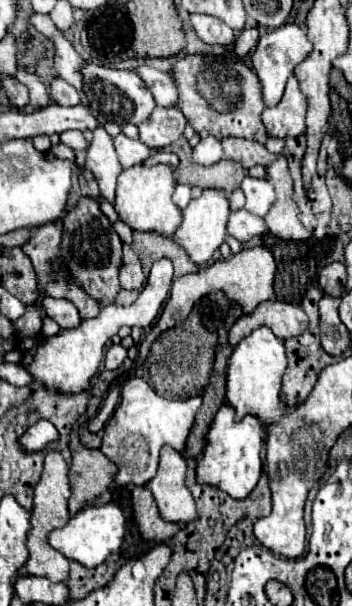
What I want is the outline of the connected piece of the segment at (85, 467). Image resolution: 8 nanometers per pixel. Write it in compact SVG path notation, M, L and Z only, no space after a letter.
M73 427L71 431L69 447L75 447L69 471L69 481L71 481L69 513L77 515L81 507L93 505L93 501L111 487L111 483L117 477L117 467L99 449L83 447L77 435L77 427Z

